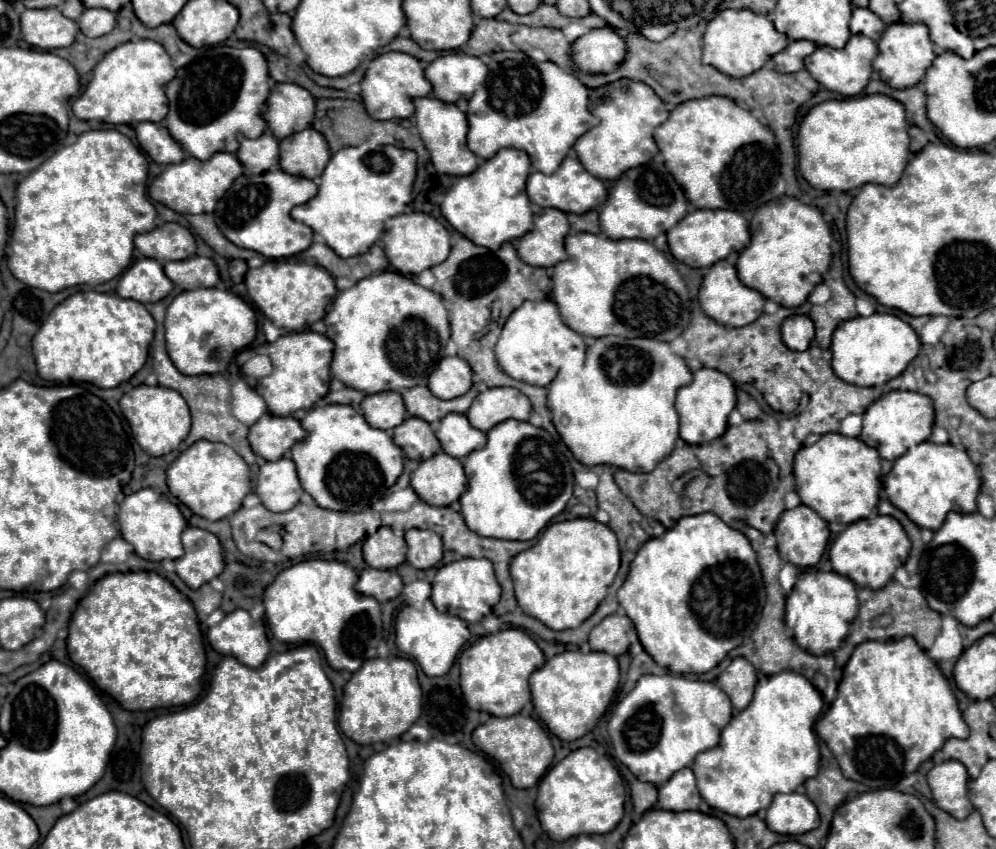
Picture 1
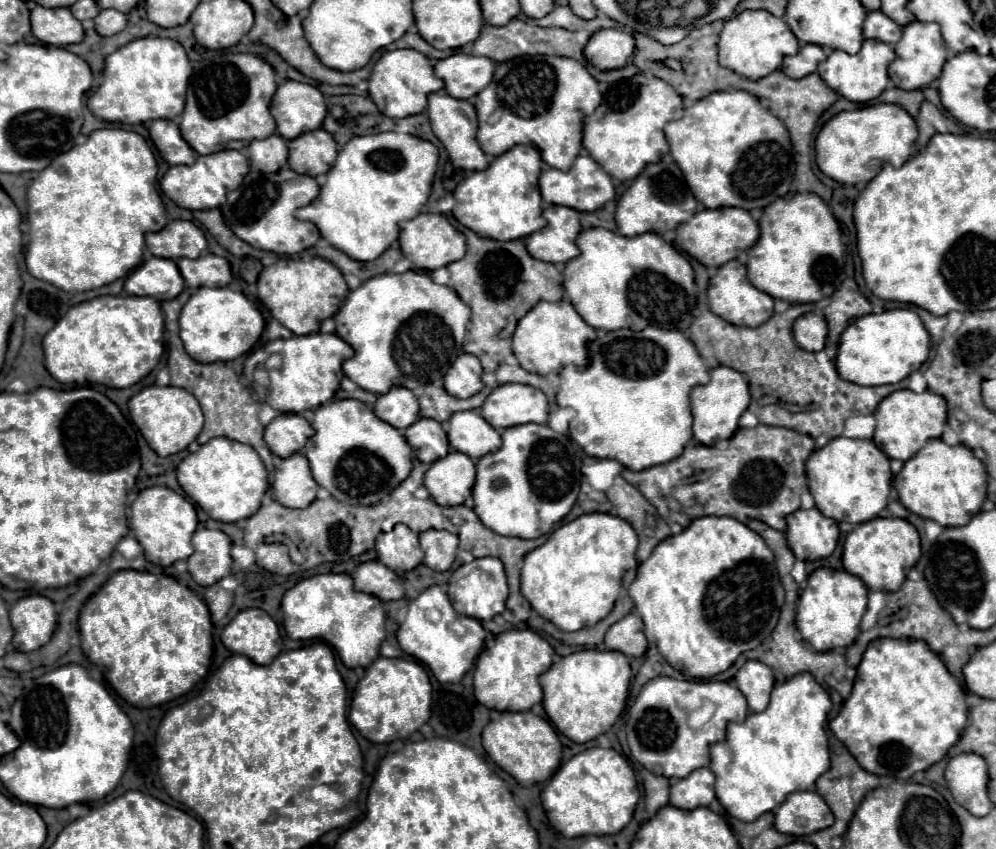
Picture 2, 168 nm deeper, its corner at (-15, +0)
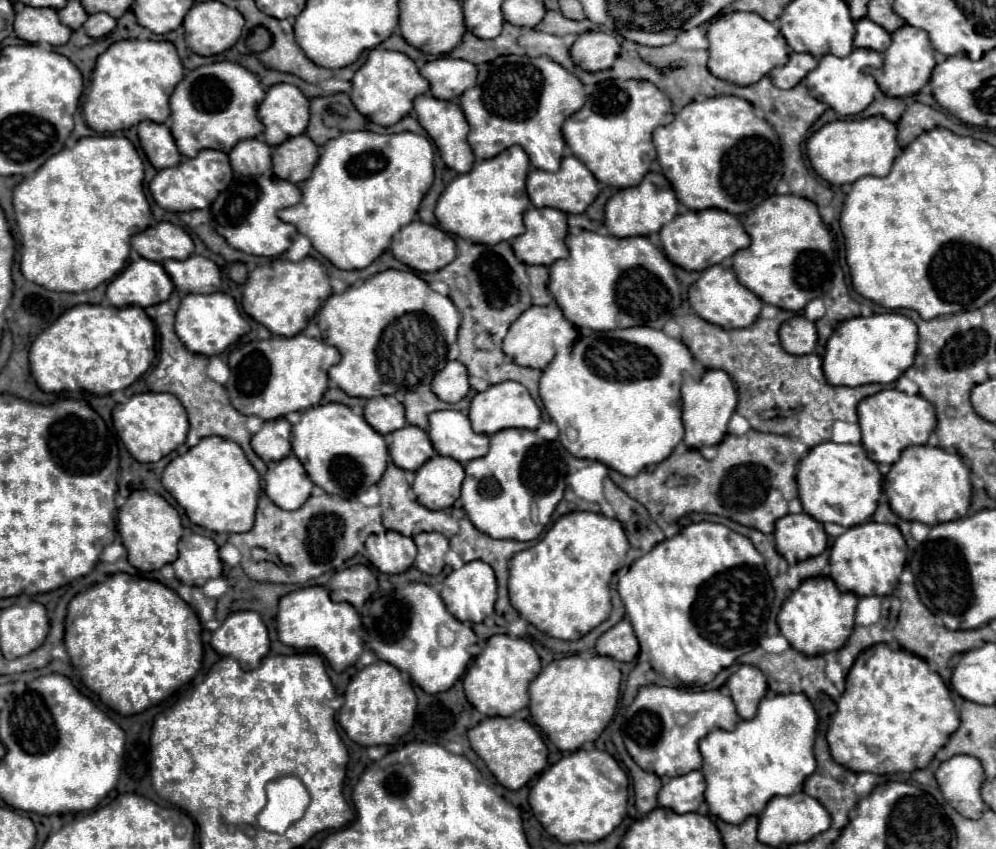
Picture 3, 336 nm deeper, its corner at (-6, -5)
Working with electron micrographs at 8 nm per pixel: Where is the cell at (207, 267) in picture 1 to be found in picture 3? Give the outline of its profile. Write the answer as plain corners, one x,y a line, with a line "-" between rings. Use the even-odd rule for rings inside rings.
192,255
186,261
164,261
164,269
180,293
210,295
222,285
216,263
200,255

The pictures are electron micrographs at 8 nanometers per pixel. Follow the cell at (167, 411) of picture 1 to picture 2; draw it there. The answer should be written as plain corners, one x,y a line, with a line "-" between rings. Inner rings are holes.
149,386
129,400
129,416
159,456
171,456
185,450
203,428
203,412
193,394
175,386

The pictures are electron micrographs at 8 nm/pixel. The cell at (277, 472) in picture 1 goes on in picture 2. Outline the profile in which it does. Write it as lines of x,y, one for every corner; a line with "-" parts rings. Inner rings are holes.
301,452
281,460
273,480
273,494
277,502
287,508
307,508
315,500
317,490
319,486
315,484
307,458

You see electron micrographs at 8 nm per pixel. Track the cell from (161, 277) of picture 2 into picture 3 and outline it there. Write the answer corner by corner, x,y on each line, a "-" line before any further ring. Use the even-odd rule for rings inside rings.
138,259
130,263
106,291
114,307
152,307
168,301
174,285
160,263

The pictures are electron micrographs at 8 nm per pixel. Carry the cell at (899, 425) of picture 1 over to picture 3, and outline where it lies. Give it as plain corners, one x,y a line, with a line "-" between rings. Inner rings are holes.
886,389
858,405
858,425
862,429
862,445
868,457
876,463
892,465
906,447
926,445
936,427
936,413
922,395
906,395
898,389

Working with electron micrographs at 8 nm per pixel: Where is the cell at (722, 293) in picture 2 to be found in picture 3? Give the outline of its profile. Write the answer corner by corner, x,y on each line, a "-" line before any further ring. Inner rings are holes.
712,265
710,269
702,271
702,277
690,287
688,291
688,299
692,309
706,319
708,323
720,325
724,329
742,329
742,327
750,327
762,309
762,301
750,293
744,285
738,283
736,275
732,269
726,269
722,265

